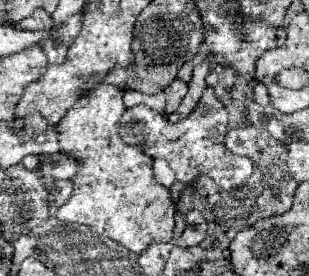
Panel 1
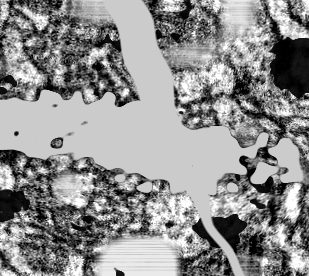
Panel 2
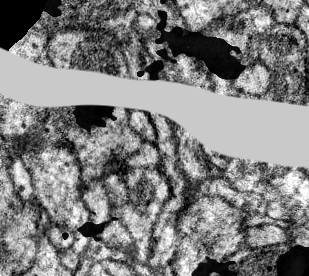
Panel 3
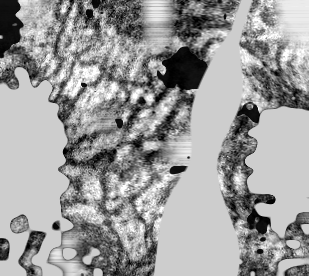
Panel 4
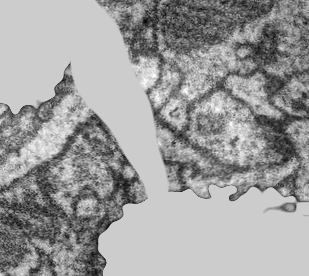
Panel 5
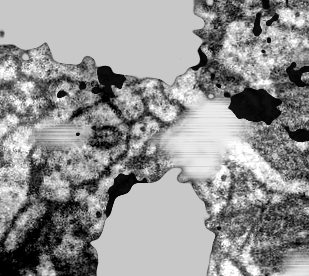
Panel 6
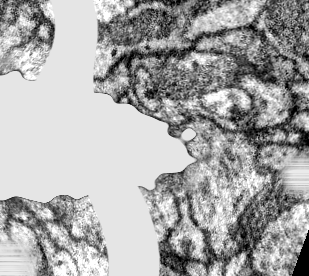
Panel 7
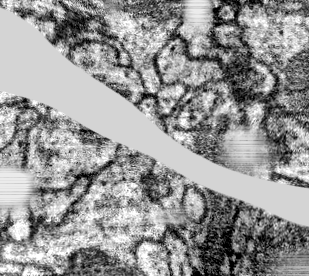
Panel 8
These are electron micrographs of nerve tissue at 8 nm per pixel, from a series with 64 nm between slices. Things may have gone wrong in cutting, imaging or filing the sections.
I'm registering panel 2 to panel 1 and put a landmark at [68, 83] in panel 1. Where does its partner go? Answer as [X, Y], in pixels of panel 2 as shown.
[263, 95]

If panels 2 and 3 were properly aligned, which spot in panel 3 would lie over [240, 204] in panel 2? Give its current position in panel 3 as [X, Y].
[189, 257]

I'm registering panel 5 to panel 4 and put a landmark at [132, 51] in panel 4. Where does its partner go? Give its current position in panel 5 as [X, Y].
[191, 63]

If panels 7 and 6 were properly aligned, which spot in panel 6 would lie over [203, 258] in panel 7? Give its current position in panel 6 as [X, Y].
[40, 252]

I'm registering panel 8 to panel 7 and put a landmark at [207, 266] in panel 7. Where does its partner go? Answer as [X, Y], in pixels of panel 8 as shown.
[32, 242]

